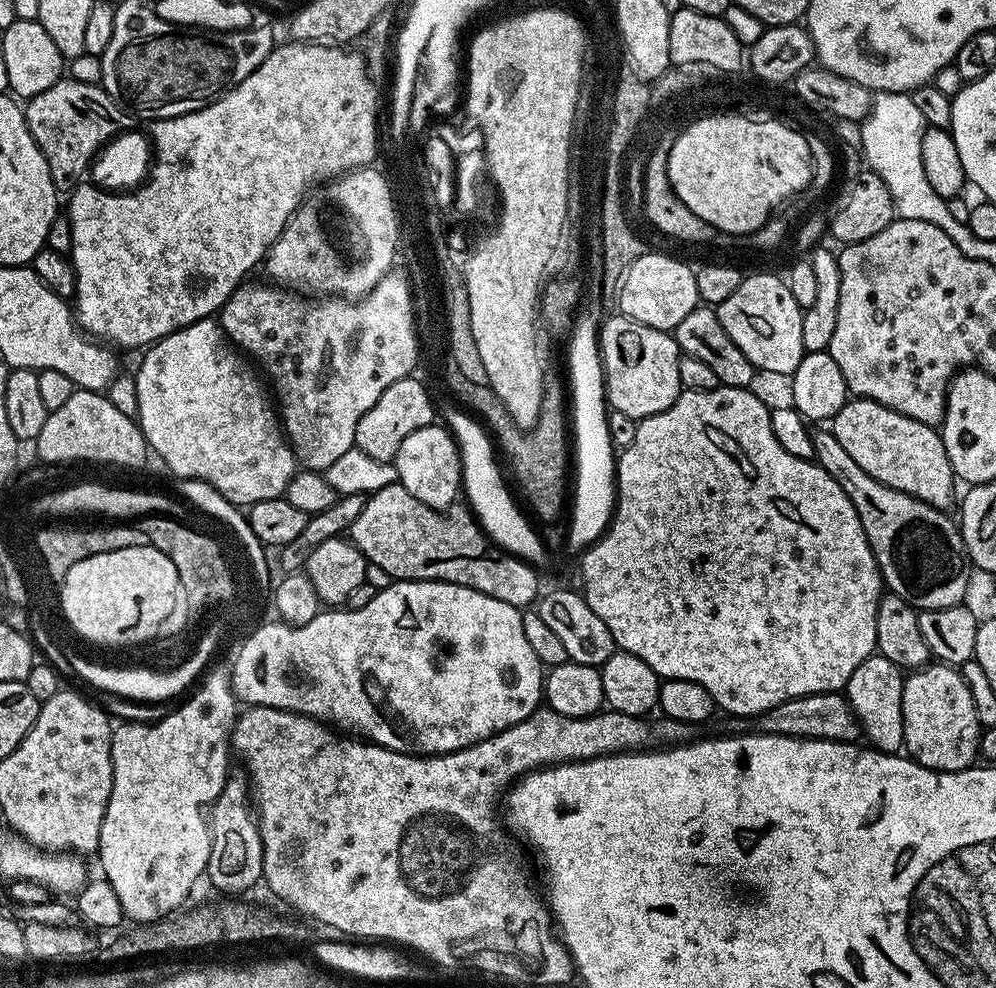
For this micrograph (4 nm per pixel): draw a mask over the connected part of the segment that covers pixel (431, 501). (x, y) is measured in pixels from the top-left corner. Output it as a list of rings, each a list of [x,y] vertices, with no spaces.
[[[434,422],[414,430],[414,434],[409,434],[402,446],[398,446],[394,463],[397,481],[410,490],[418,502],[437,510],[451,509],[457,503],[456,495],[462,492],[460,448],[447,427]]]

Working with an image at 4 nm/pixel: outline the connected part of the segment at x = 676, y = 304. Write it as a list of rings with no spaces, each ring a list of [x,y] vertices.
[[[648,250],[623,271],[616,290],[615,303],[620,304],[619,315],[629,316],[663,332],[672,332],[690,310],[701,303],[693,265],[683,264],[672,256]]]

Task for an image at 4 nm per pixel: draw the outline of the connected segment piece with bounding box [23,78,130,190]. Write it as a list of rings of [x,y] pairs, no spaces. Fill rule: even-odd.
[[[62,78],[54,86],[50,86],[50,90],[42,90],[42,94],[31,97],[23,105],[23,109],[30,134],[46,158],[50,166],[50,178],[58,190],[71,190],[81,183],[102,147],[129,127],[129,113],[110,99],[100,84],[87,84],[71,78]]]

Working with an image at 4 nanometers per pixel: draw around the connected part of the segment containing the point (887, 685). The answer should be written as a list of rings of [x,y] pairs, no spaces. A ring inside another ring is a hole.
[[[873,654],[860,663],[850,674],[846,685],[848,704],[854,710],[867,743],[878,752],[899,753],[904,748],[904,723],[902,722],[902,690],[905,673],[886,657]]]

